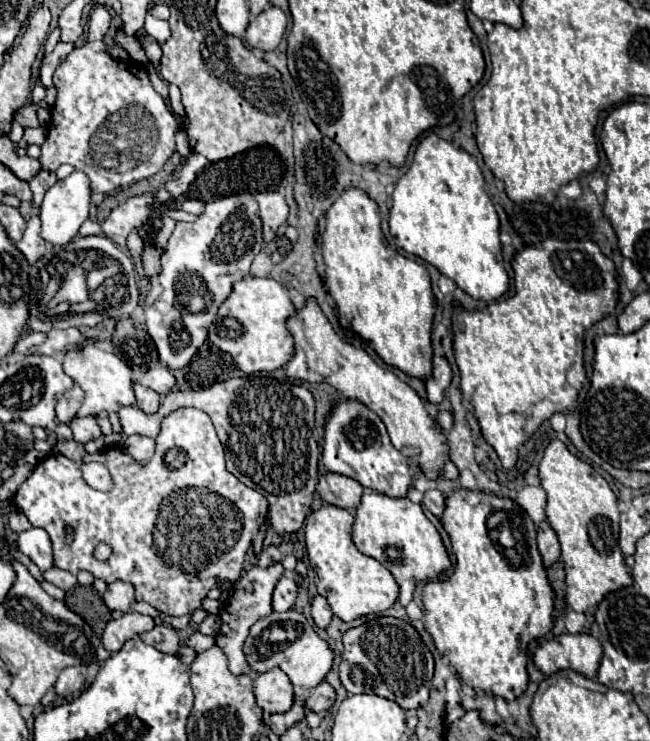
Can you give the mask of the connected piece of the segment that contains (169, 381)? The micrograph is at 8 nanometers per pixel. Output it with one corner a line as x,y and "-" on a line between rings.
157,365
157,367
147,369
143,373
143,377
139,381
135,381
135,383
141,383
141,385
145,385
145,387
161,393
161,395
167,395
175,387
175,377
167,367

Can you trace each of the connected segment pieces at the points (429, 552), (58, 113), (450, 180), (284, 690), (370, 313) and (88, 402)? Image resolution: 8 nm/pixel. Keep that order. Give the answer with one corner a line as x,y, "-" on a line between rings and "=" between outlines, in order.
365,488
361,503
355,509
355,523
351,535
355,547
363,555
377,559
393,573
395,581
401,587
399,603
403,607
409,605
417,581
435,579
451,565
445,545
433,523
425,517
423,507
411,503
407,497
389,497
385,493
375,493
=
97,7
89,21
89,43
83,47
75,47
57,67
53,77
57,101
51,109
51,123
39,157
41,169
47,171
57,171
63,163
73,165
77,171
83,171
89,177
91,189
99,193
113,193
161,171
161,167
175,151
175,133
179,125
165,99
151,87
151,81
143,69
119,63
103,51
103,35
109,29
109,21
109,9
=
429,133
417,145
409,171
395,183
393,205
389,211
389,231
395,245
411,255
437,267
443,275
453,279
473,299
493,301
509,289
509,277
501,259
499,243
499,217
485,193
485,179
473,155
465,149
453,147
453,143
441,139
437,133
=
277,669
267,671
265,675
255,675
253,677
253,693
255,693
257,705
267,713
287,713
295,703
295,691
293,691
293,685
289,683
289,677
=
357,187
345,189
325,213
325,233
319,237
325,283
339,313
347,317
357,335
371,343
379,357
413,377
427,377
431,371
431,323
433,291
423,265
387,247
379,207
=
79,345
63,353
61,365
63,371
85,391
85,399
79,409
81,417
97,415
99,411
117,411
123,405
135,405
131,369
117,355
103,351
97,345

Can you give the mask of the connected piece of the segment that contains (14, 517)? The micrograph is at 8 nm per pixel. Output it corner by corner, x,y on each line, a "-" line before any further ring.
11,511
11,515
9,515
9,527
15,533
23,533
23,531
27,531
31,527
31,523
29,523
29,519
21,511

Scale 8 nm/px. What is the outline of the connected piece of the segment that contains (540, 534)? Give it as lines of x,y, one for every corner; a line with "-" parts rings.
545,521
537,529
537,545
539,545
539,553
541,553
541,559
543,559
543,565
551,567
559,559
561,549
559,549
559,541
557,541
555,531

